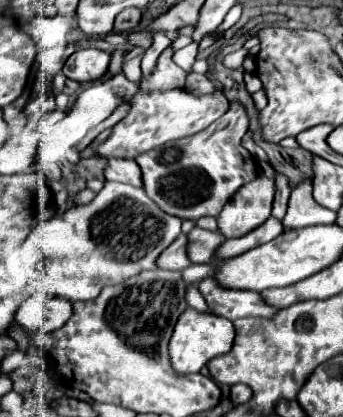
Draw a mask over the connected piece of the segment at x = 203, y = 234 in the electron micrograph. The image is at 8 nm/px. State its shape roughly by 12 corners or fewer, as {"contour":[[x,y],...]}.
{"contour":[[194,227],[188,235],[188,259],[210,263],[224,237]]}

